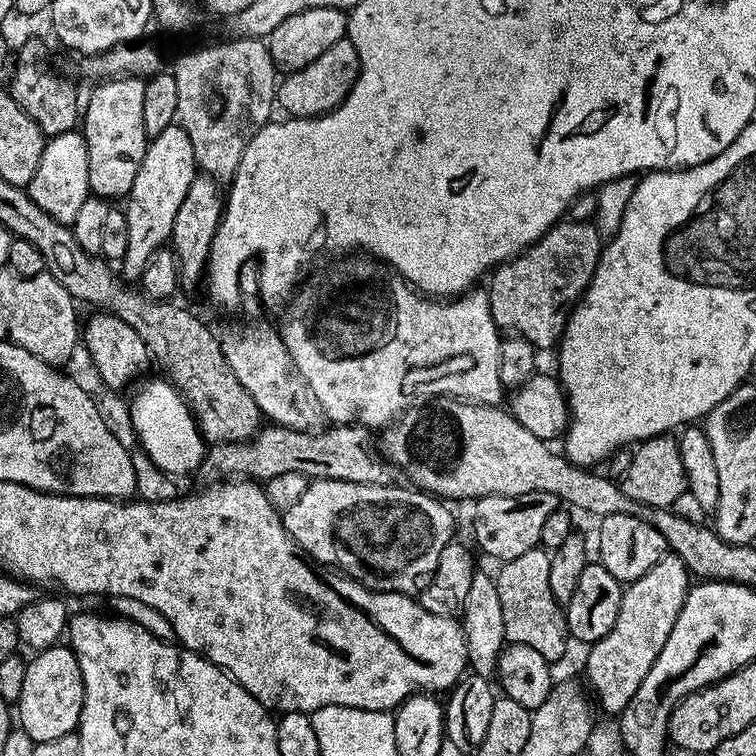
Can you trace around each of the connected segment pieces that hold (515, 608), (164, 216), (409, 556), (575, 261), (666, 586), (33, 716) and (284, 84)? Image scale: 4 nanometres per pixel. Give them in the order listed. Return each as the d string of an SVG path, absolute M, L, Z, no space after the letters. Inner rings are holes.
M537 546L526 550L526 554L518 554L518 558L505 560L499 565L500 573L495 573L498 598L502 601L502 622L504 623L504 639L508 644L530 646L542 654L550 662L557 662L564 656L570 645L568 635L568 618L565 609L558 603L551 589L552 557L543 547Z
M173 122L162 130L162 134L151 137L148 141L148 149L142 158L142 166L138 166L138 175L134 177L134 186L130 186L126 203L128 208L123 209L124 213L124 259L122 261L122 276L125 281L139 281L141 274L146 270L150 258L160 248L165 247L172 239L174 230L174 217L178 215L181 202L186 198L190 182L198 174L196 159L194 158L194 146L190 146L190 137L186 130L180 128L179 123Z
M313 479L301 500L283 509L284 528L317 564L339 570L345 576L351 576L366 587L373 588L375 592L400 592L404 596L415 597L426 586L430 586L430 578L434 570L438 570L442 550L453 543L456 520L443 499L412 486L400 487L396 484Z
M568 218L546 230L525 252L499 265L486 284L497 329L526 338L537 350L555 349L572 309L594 278L601 251L602 237L595 223Z
M665 554L654 566L650 566L650 570L646 570L646 574L642 574L642 578L633 580L624 588L624 597L620 603L618 618L614 622L614 630L610 630L606 638L597 640L587 649L588 676L592 679L592 684L596 687L606 711L613 714L623 712L630 698L638 694L638 686L642 686L642 678L650 674L650 666L654 666L654 658L662 654L662 646L666 646L666 638L670 638L670 630L674 630L674 622L678 622L678 614L686 602L689 587L690 573L682 558Z
M57 646L35 653L26 663L26 678L22 682L19 727L30 734L36 744L62 738L62 734L76 732L84 705L84 679L78 658L71 647Z
M347 38L334 42L330 50L314 58L310 66L297 72L289 72L277 83L276 103L281 113L292 118L306 116L324 116L333 112L350 94L354 82L360 73L360 59L354 46ZM285 79L285 80L284 80Z

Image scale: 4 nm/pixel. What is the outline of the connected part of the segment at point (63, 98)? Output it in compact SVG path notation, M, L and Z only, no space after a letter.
M28 40L20 48L21 64L12 72L12 81L6 84L9 94L18 102L18 106L42 130L46 138L77 131L82 114L78 110L75 97L76 84L64 76L55 76L40 59L44 56L44 44L40 40Z

